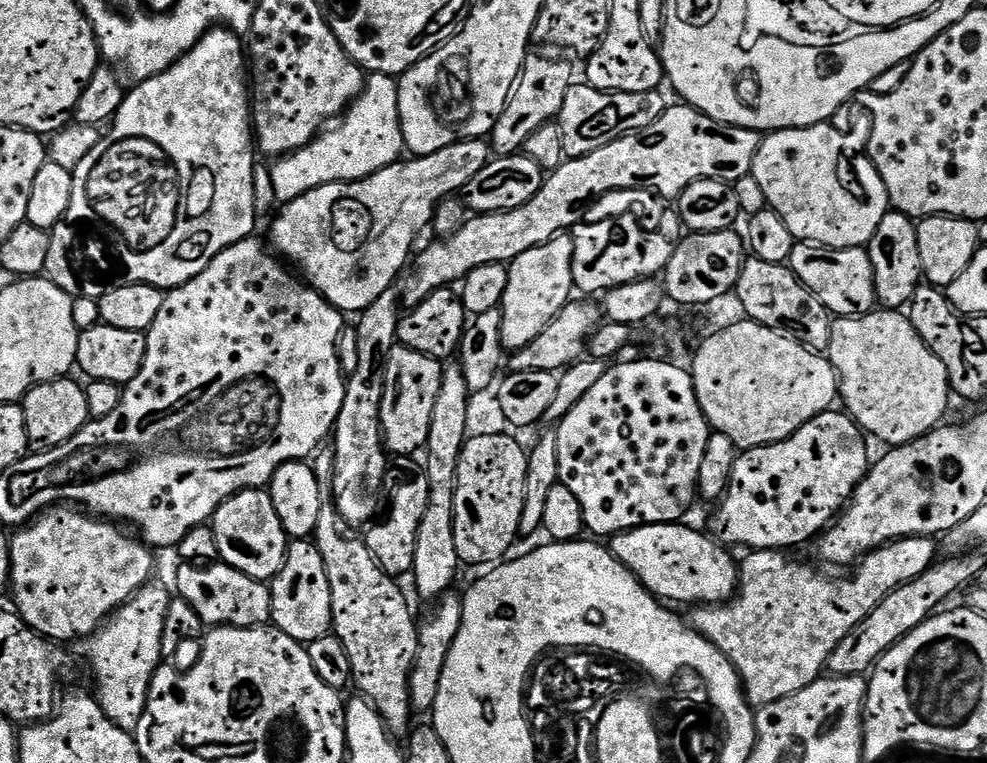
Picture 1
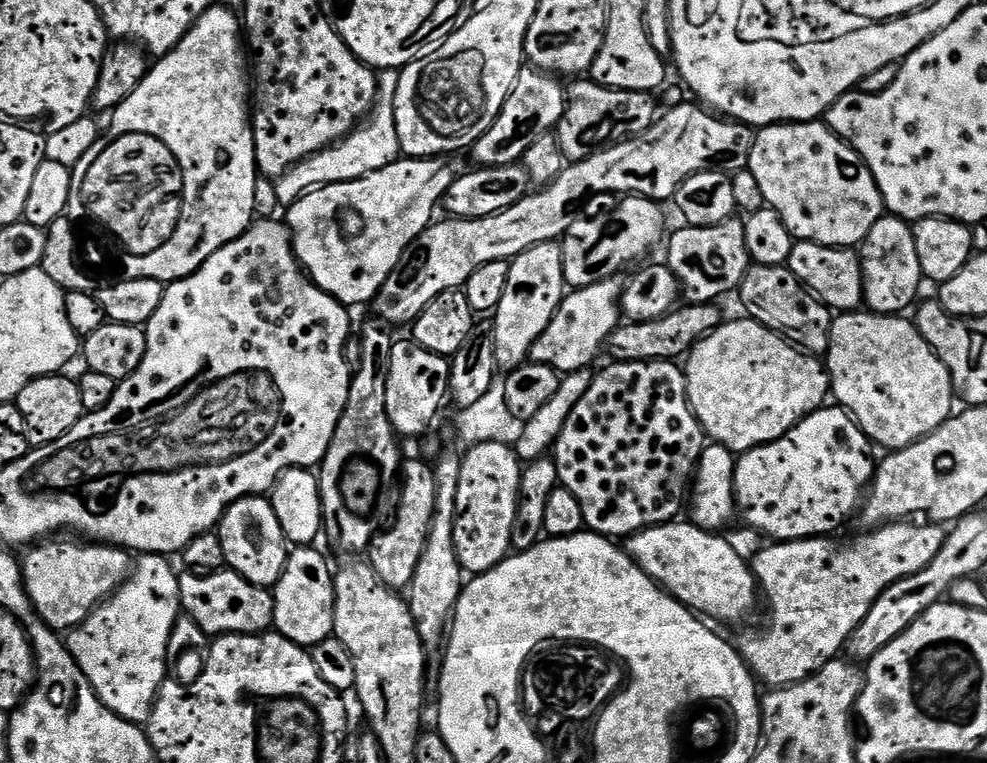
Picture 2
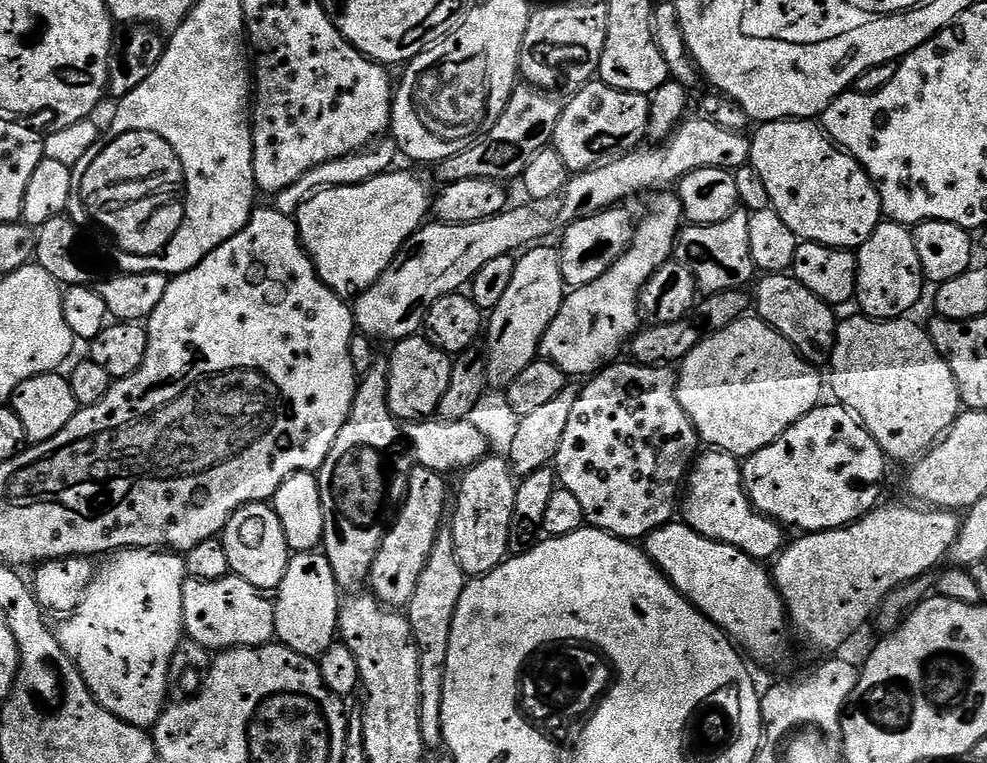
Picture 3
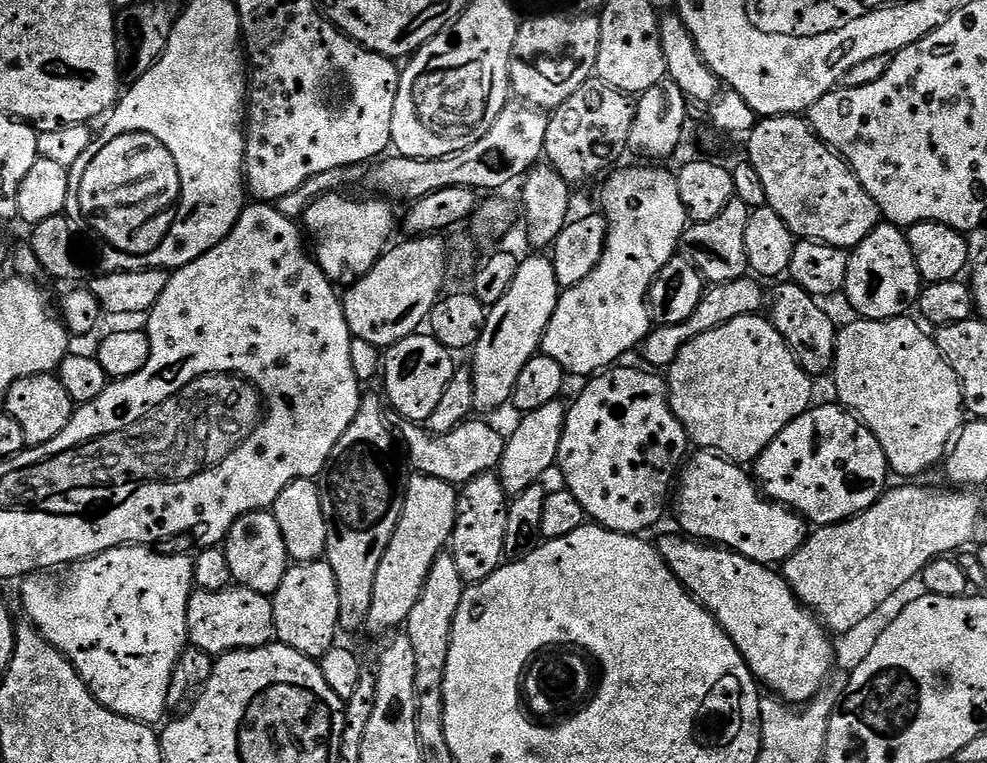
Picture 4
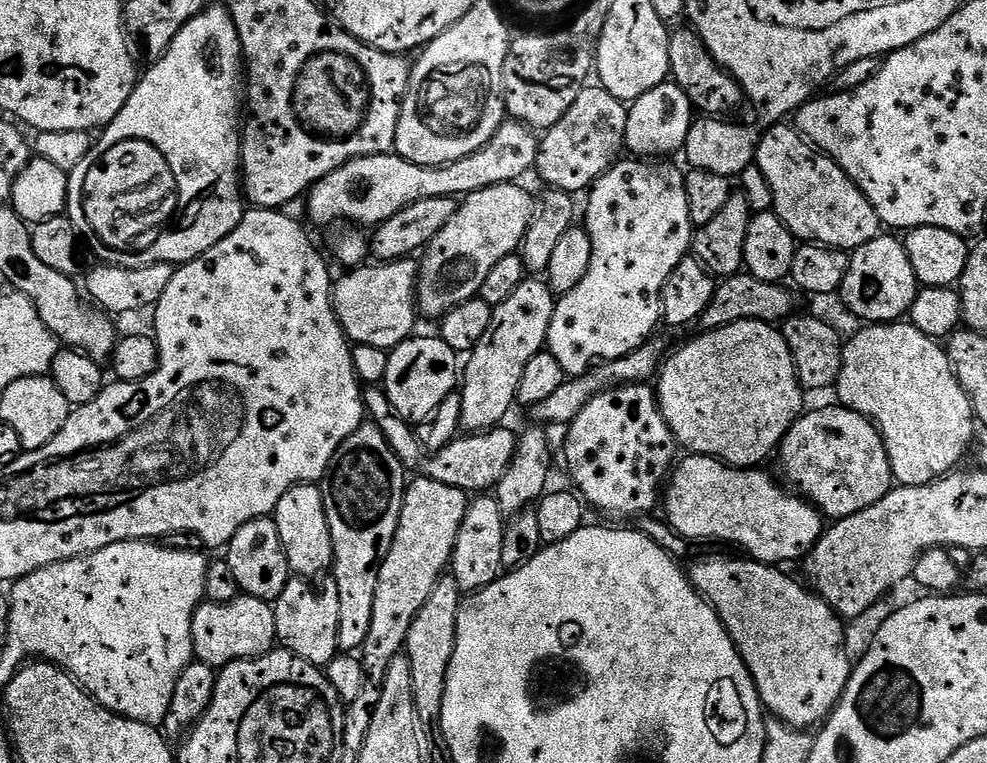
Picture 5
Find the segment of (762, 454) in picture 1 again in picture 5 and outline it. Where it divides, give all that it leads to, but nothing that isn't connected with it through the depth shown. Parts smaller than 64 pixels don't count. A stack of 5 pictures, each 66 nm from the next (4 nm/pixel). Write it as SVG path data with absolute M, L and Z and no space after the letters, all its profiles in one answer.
M835 407L805 411L790 426L778 449L780 468L789 480L787 483L832 522L874 506L878 498L894 487L890 458L880 429L860 412Z

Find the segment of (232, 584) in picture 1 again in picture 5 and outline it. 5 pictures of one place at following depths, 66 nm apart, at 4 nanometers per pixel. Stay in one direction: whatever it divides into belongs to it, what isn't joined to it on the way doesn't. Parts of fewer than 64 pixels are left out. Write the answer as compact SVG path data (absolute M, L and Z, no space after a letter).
M243 594L225 604L201 603L192 619L192 651L195 659L219 670L235 660L252 660L273 651L276 638L276 609L269 601Z

